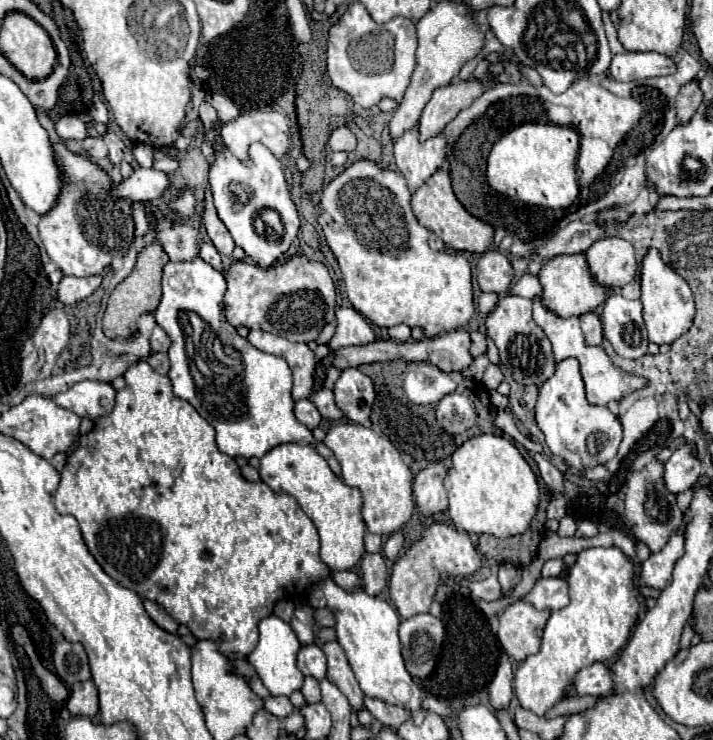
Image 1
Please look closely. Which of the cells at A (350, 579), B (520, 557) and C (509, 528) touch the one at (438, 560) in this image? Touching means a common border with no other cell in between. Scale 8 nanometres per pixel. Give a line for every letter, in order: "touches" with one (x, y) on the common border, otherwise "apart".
A: apart
B: touches (478, 550)
C: touches (458, 529)

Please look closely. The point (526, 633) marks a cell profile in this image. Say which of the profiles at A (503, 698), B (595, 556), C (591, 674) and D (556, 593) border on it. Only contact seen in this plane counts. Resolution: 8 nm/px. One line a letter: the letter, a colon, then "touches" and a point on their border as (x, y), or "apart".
A: touches (508, 656)
B: touches (540, 641)
C: apart
D: touches (535, 606)

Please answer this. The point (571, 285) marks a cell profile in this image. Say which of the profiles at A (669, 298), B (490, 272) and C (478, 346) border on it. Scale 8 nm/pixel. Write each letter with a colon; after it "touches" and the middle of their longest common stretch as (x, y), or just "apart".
A: apart
B: apart
C: apart

